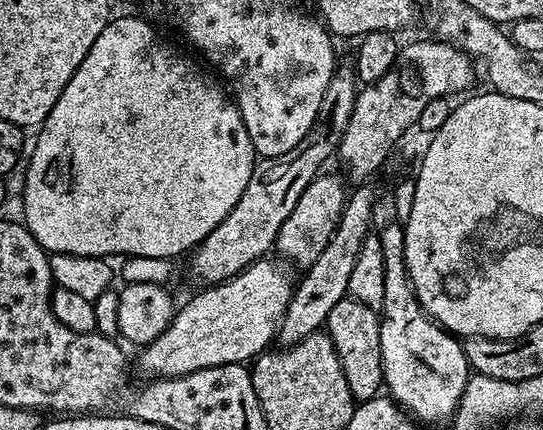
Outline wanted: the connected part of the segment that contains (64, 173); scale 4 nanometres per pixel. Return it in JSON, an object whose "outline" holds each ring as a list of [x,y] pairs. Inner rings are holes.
{"outline":[[[120,16],[117,20],[116,17],[109,19],[102,34],[94,38],[94,46],[90,46],[78,70],[74,70],[70,82],[66,82],[58,102],[54,102],[50,114],[44,119],[44,123],[39,125],[35,133],[36,145],[33,148],[31,145],[30,155],[23,169],[25,172],[22,223],[44,247],[45,252],[103,258],[141,256],[171,261],[172,256],[180,256],[183,252],[191,253],[196,245],[208,237],[210,230],[214,230],[214,226],[218,226],[218,222],[222,222],[222,218],[226,218],[226,214],[234,210],[238,198],[242,198],[246,190],[246,182],[250,182],[252,167],[256,165],[258,156],[250,142],[250,134],[242,122],[242,114],[236,109],[229,93],[220,89],[221,81],[215,75],[212,76],[207,76],[194,61],[187,60],[182,53],[175,52],[142,17]]]}

